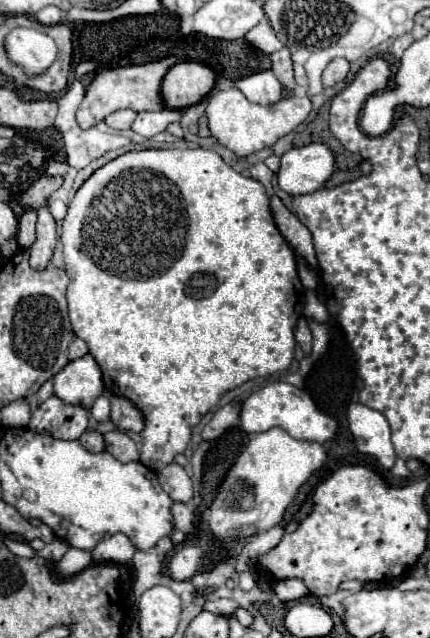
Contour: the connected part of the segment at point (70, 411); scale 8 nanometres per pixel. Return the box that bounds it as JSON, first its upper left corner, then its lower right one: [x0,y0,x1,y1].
[30,397,88,439]

